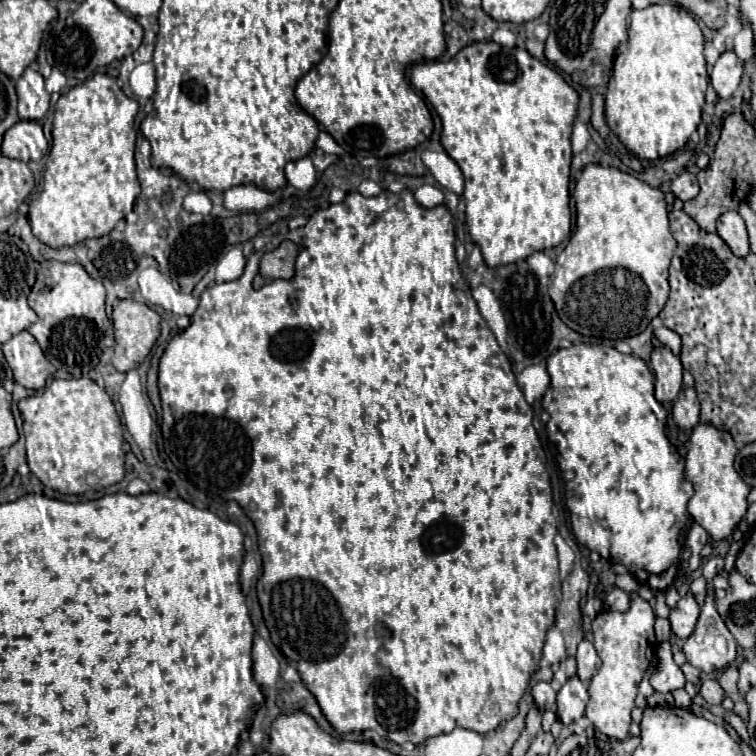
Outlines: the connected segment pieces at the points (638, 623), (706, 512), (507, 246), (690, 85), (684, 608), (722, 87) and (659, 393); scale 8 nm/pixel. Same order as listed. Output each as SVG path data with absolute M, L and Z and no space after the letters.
M638 591L630 593L630 609L620 613L620 611L602 611L598 613L598 617L592 621L592 633L594 633L594 647L598 657L602 659L602 667L598 669L598 673L592 677L590 685L588 685L588 695L590 701L586 705L586 717L592 721L592 725L612 737L612 739L626 739L628 737L628 729L632 723L630 711L634 707L636 701L636 693L638 693L638 683L642 681L642 675L650 663L650 659L654 657L656 649L658 649L658 641L654 635L654 611L650 607L648 601L644 601Z
M696 425L690 435L690 449L686 453L684 477L694 485L694 497L688 501L688 513L692 519L706 529L712 541L722 541L730 537L748 511L748 493L750 487L738 477L734 469L734 457L738 449L732 437L726 431L716 429L714 425Z
M478 41L472 43L464 49L460 49L450 61L442 63L442 61L424 61L414 65L412 75L410 75L412 85L421 94L427 102L434 105L434 109L438 111L440 119L442 119L442 147L446 149L446 153L460 165L466 185L464 185L464 205L466 205L466 225L468 225L468 233L472 237L472 241L480 247L484 261L488 267L498 267L498 265L508 265L520 259L530 257L536 251L544 251L550 247L560 245L564 239L570 237L571 234L571 212L568 203L570 203L570 193L568 193L568 183L570 183L570 168L573 157L572 145L570 145L570 137L572 137L572 125L576 121L576 113L578 113L578 93L574 87L570 87L564 77L550 65L538 61L536 57L532 57L526 49L520 47L502 47L494 41Z
M650 5L646 9L634 9L630 15L628 41L618 47L612 77L606 93L606 121L618 135L622 145L640 159L660 159L686 145L690 135L700 125L704 93L708 87L708 71L704 61L704 35L696 19L680 5Z
M692 593L684 595L678 605L674 609L670 609L670 625L672 625L672 633L678 637L678 639L688 639L696 627L696 621L698 621L698 613L700 613L700 607L698 603L694 601Z
M726 51L720 55L720 59L716 61L716 65L712 67L712 73L710 73L710 83L720 99L732 97L732 93L740 85L742 71L744 71L742 61L736 57L734 51Z
M668 347L652 351L652 369L656 373L656 399L672 403L682 391L682 363Z

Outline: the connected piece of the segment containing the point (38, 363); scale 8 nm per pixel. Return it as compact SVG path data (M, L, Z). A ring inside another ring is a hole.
M28 331L14 335L10 341L2 345L2 349L10 369L14 371L16 383L24 385L26 389L44 387L46 377L50 375L50 363L46 361L38 341Z

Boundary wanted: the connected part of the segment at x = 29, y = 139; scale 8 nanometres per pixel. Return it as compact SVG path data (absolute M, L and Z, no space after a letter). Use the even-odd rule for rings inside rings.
M18 121L4 133L2 155L20 161L40 161L49 149L42 125L36 121Z

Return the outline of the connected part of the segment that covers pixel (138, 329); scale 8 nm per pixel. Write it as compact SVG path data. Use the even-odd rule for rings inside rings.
M124 299L124 301L118 301L118 305L114 307L112 321L114 321L114 339L116 339L112 365L122 373L136 369L146 359L146 355L150 353L152 345L160 335L160 315L154 309L150 309L146 303Z

